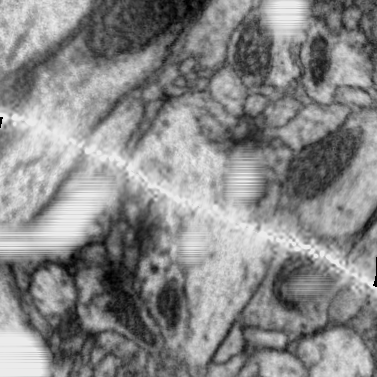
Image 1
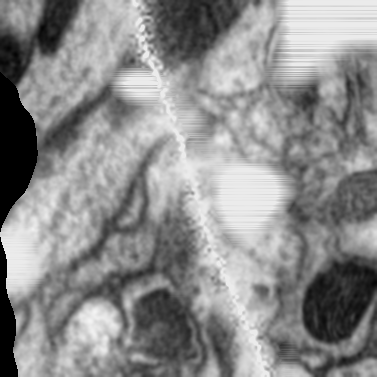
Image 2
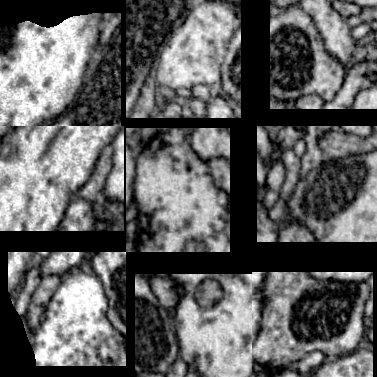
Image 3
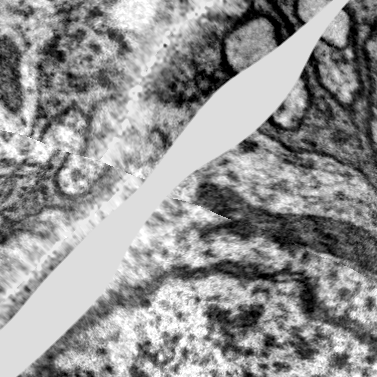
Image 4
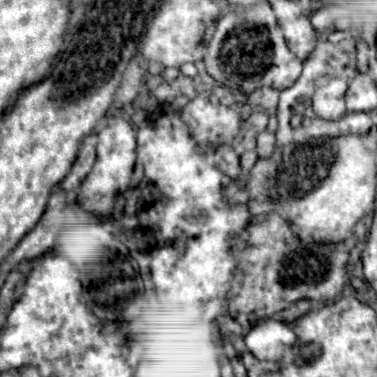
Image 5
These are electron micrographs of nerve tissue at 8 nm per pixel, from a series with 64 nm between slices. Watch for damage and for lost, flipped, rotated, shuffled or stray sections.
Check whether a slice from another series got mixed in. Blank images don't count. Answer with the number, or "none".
4

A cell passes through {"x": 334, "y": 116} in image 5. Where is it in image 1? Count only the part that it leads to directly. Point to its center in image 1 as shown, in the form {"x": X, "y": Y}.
{"x": 330, "y": 61}

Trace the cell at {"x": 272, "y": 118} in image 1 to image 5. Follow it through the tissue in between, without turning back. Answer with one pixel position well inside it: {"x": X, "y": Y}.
{"x": 250, "y": 130}

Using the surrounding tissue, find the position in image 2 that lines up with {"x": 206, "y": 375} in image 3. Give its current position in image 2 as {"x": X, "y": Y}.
{"x": 226, "y": 354}

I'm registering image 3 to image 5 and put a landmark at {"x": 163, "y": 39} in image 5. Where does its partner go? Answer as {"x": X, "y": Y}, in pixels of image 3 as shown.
{"x": 174, "y": 60}

